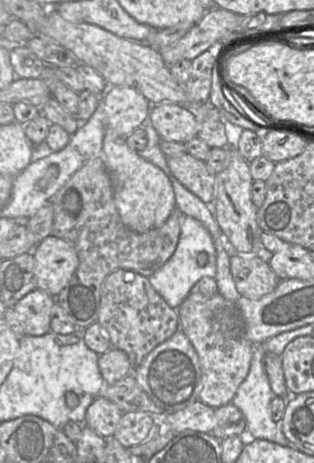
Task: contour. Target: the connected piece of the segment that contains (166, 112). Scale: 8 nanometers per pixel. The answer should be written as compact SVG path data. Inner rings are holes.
M173 103L151 105L149 123L161 139L182 144L197 137L200 125L191 111Z

